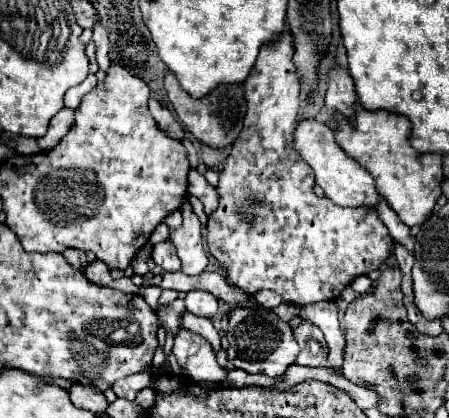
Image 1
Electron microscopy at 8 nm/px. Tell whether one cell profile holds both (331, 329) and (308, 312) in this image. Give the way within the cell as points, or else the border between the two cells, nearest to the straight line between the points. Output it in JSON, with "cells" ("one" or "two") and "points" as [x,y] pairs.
{"cells":"one","points":[[323,317]]}

